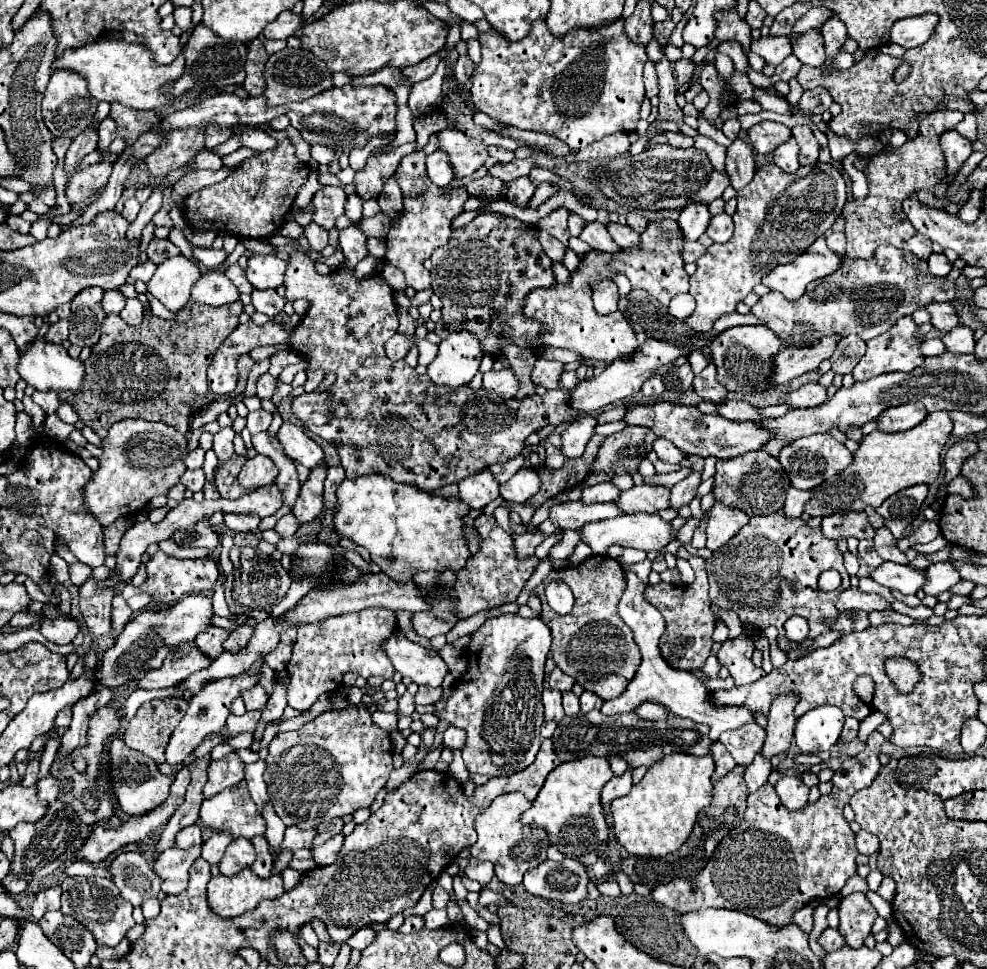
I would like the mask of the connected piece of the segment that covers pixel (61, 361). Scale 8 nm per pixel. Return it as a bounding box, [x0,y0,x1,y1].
[19,338,85,394]

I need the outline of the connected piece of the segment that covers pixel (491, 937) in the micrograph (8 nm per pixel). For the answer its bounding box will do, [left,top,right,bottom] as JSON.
[486,924,506,950]

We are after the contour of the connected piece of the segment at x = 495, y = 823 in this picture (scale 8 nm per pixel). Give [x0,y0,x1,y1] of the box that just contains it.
[469,792,549,884]

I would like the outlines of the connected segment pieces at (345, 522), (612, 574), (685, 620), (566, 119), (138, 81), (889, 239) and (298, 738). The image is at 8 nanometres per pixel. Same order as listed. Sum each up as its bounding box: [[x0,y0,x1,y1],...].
[[333,474,471,584],[535,556,641,700],[645,554,715,670],[471,20,647,150],[53,40,183,110],[845,110,963,260],[265,704,393,830]]

